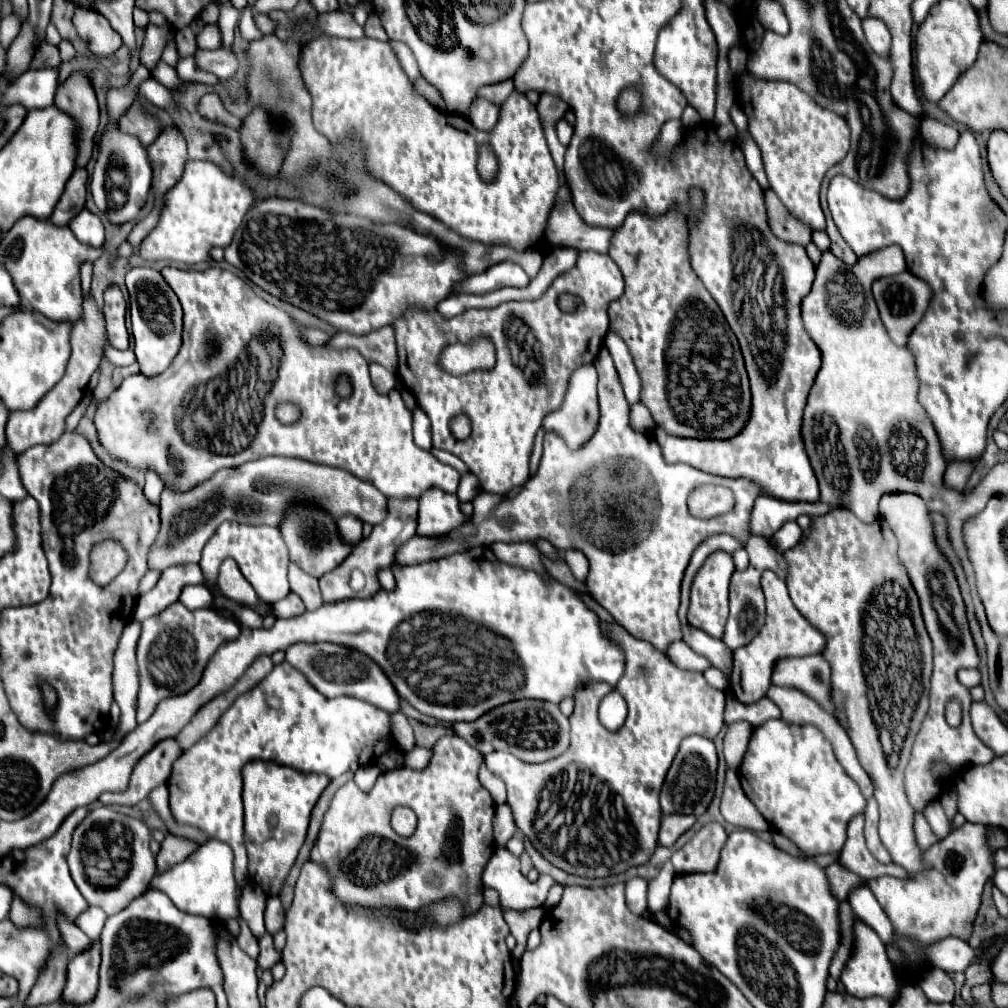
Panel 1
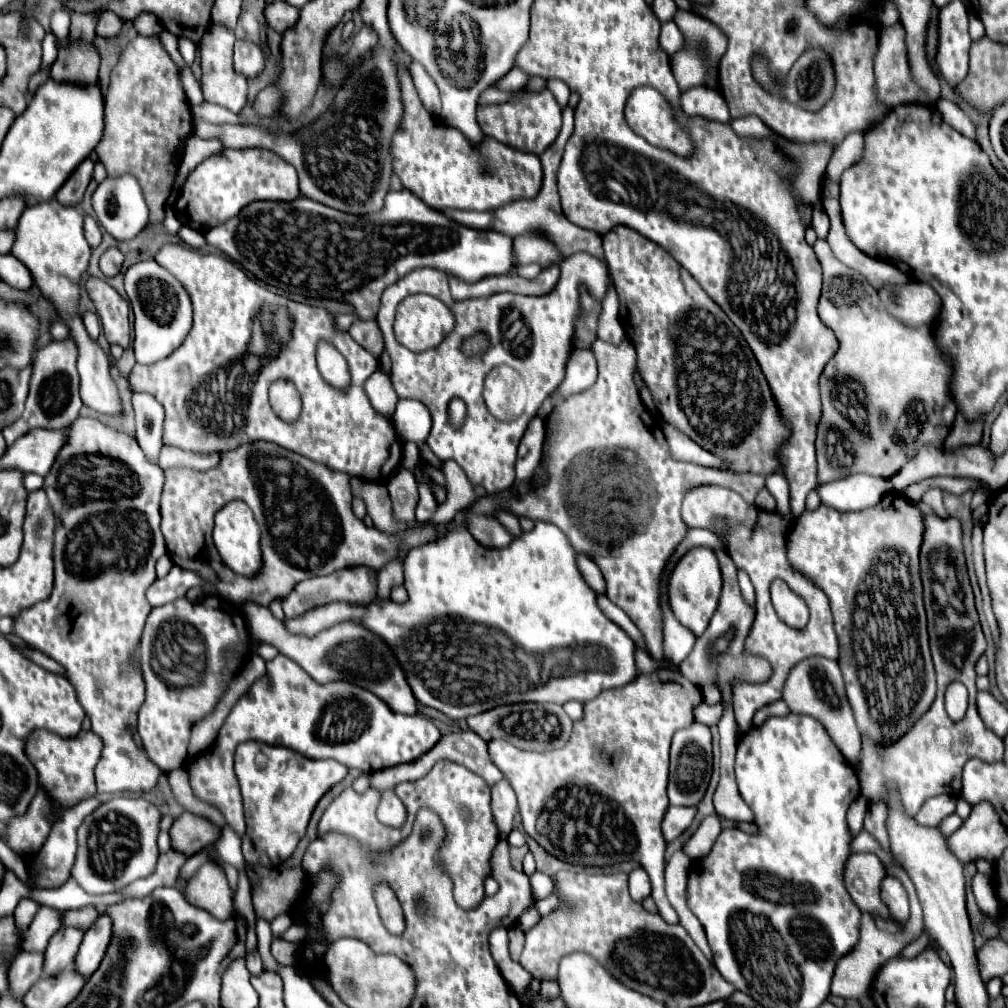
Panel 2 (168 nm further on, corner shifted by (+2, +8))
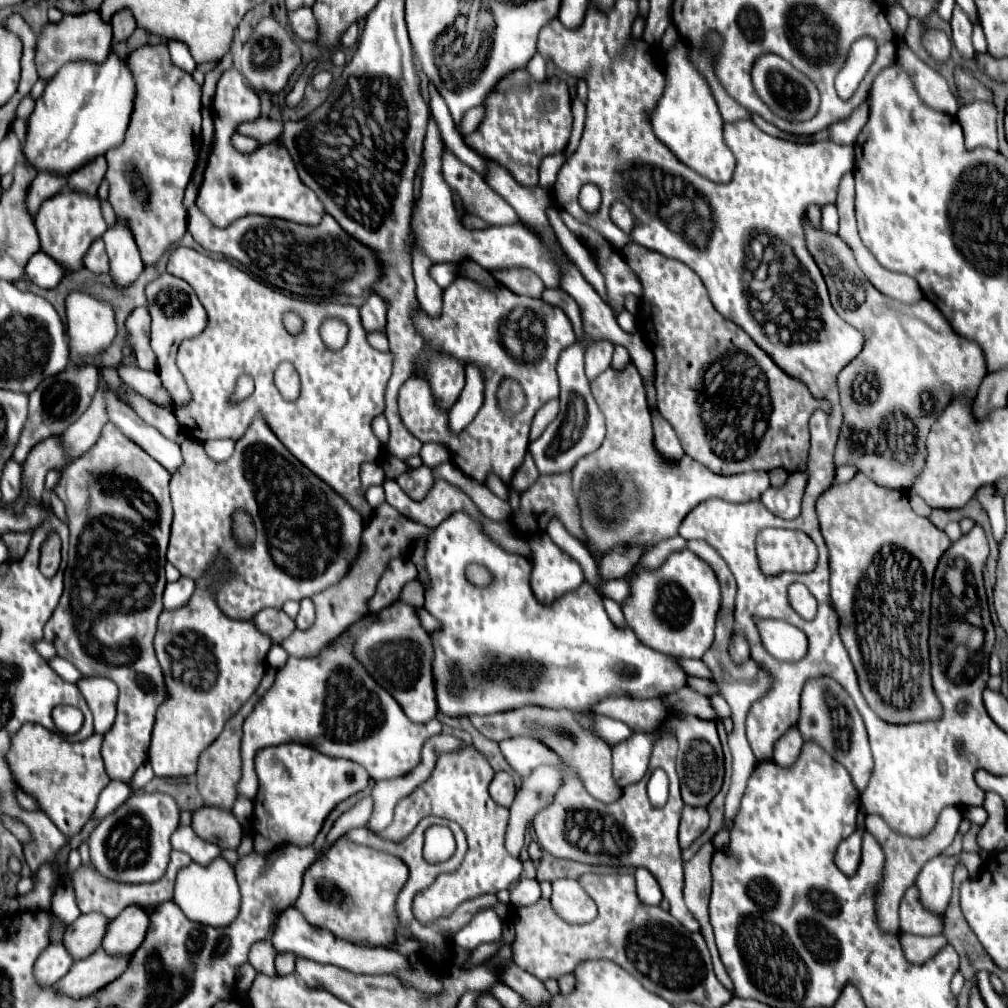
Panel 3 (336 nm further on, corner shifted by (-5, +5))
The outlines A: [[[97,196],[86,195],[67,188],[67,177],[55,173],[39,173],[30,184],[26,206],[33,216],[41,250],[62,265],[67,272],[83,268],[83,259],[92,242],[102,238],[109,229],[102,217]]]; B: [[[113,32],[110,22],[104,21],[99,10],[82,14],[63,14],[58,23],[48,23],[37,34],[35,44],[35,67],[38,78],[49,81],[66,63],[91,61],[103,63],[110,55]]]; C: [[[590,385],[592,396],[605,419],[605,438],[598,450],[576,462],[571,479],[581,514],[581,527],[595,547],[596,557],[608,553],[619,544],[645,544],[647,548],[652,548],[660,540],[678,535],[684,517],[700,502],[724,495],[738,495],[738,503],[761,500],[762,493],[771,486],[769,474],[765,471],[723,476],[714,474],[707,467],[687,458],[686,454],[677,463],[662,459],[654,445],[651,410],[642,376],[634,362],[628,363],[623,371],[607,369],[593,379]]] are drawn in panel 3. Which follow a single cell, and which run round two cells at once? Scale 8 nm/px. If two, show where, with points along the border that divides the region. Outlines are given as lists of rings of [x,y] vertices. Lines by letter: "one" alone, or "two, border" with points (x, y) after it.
A: two, border (66, 188), (46, 198), (32, 215)
B: one
C: one

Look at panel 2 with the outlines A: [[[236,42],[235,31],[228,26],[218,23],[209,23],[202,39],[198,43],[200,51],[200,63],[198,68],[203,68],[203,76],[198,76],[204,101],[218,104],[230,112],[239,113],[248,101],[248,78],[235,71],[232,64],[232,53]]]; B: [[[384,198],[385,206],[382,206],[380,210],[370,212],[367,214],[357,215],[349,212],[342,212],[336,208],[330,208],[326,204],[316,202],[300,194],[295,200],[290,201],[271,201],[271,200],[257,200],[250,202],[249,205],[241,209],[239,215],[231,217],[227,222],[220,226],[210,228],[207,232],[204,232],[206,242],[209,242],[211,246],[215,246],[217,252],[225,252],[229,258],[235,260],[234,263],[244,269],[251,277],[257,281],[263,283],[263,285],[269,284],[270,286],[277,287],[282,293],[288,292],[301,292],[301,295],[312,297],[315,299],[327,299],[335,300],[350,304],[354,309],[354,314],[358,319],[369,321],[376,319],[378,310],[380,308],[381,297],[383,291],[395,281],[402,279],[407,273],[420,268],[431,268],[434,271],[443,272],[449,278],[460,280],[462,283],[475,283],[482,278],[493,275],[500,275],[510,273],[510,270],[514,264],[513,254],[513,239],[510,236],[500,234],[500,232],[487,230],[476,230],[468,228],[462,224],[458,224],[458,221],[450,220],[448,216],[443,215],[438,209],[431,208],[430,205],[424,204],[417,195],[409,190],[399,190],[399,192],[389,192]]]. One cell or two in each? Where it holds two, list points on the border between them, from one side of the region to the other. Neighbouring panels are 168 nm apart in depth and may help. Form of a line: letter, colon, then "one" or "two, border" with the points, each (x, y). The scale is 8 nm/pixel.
A: one
B: one

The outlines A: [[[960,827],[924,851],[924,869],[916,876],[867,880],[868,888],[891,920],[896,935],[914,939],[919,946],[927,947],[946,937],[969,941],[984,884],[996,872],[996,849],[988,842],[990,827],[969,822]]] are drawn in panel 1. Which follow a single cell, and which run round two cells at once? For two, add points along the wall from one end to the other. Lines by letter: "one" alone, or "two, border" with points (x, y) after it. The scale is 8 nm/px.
A: one

